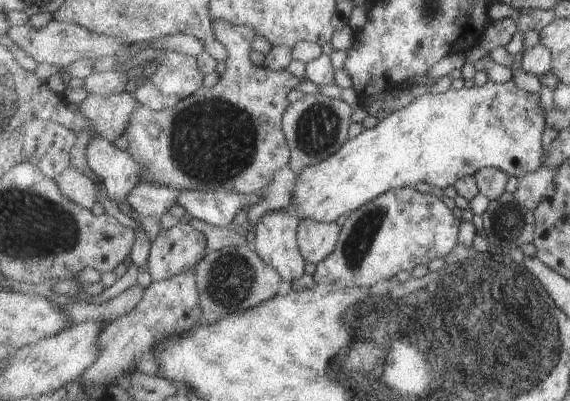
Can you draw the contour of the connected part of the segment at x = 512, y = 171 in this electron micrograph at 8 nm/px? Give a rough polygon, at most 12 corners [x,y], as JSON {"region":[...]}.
{"region":[[426,93],[298,175],[331,223],[395,188],[545,160],[540,93]]}

